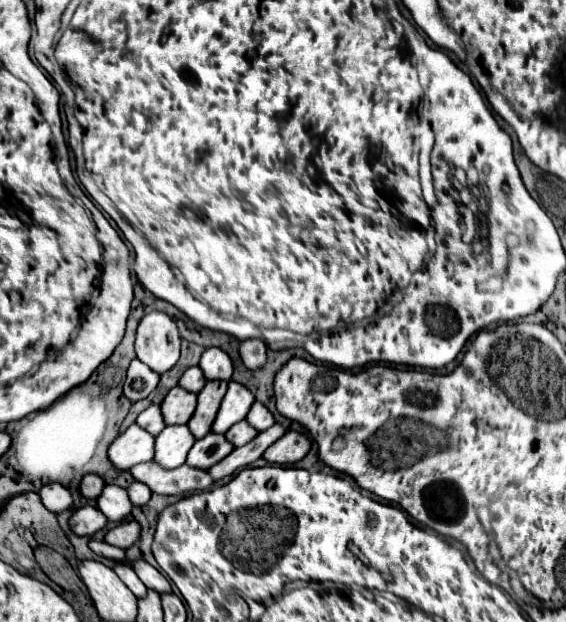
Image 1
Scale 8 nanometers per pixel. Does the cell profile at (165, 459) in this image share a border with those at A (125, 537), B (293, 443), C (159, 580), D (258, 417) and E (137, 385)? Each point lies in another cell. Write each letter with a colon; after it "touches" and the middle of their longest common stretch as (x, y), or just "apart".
A: apart
B: apart
C: apart
D: apart
E: apart

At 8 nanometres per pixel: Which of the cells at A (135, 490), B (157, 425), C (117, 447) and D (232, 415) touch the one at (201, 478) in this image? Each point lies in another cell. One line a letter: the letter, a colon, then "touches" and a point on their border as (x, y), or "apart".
A: touches (144, 485)
B: apart
C: touches (139, 463)
D: apart

